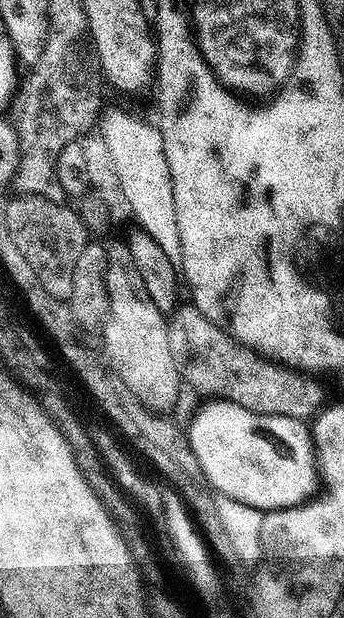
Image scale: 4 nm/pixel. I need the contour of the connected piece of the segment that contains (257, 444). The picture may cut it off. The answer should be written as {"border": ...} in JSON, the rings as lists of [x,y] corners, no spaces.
{"border":[[[205,401],[205,406],[192,418],[192,427],[186,433],[193,454],[198,458],[206,480],[216,490],[228,496],[233,503],[241,502],[252,510],[285,510],[302,506],[318,490],[316,451],[312,445],[309,423],[302,418],[270,416],[250,412],[233,402]]]}

